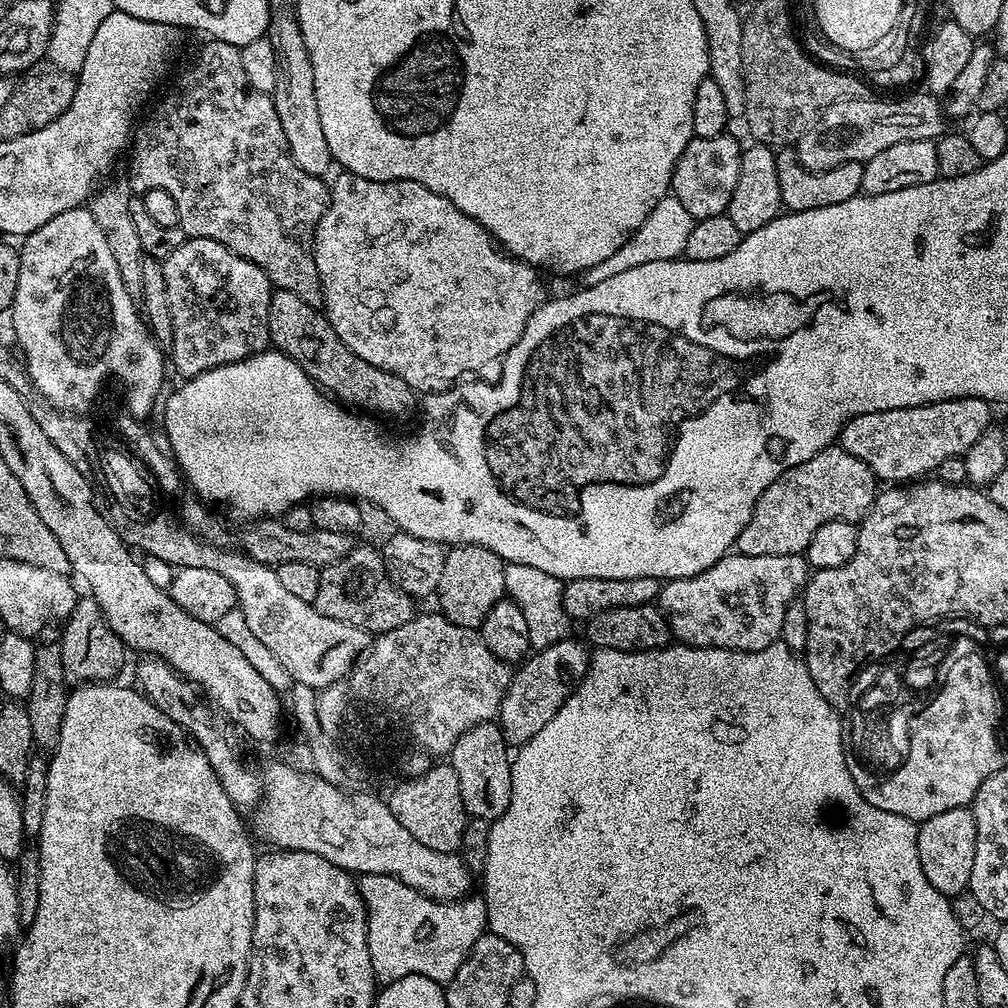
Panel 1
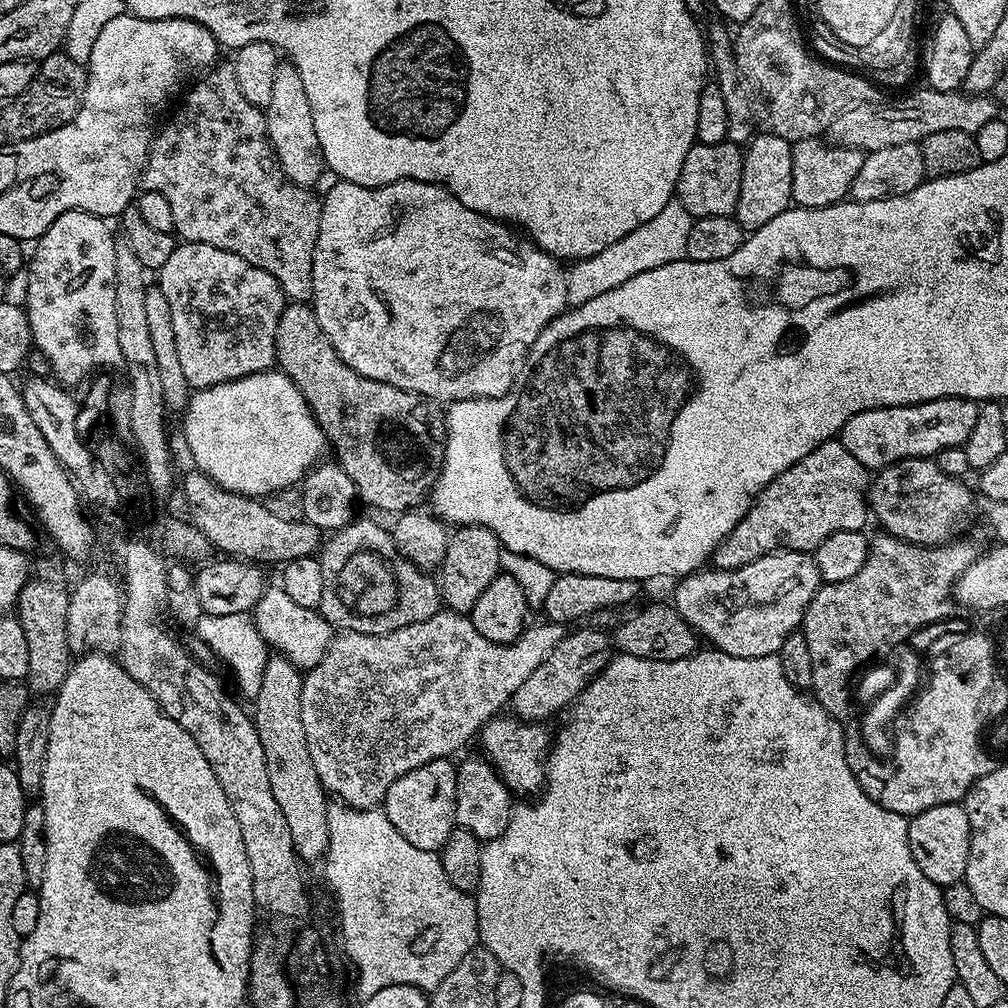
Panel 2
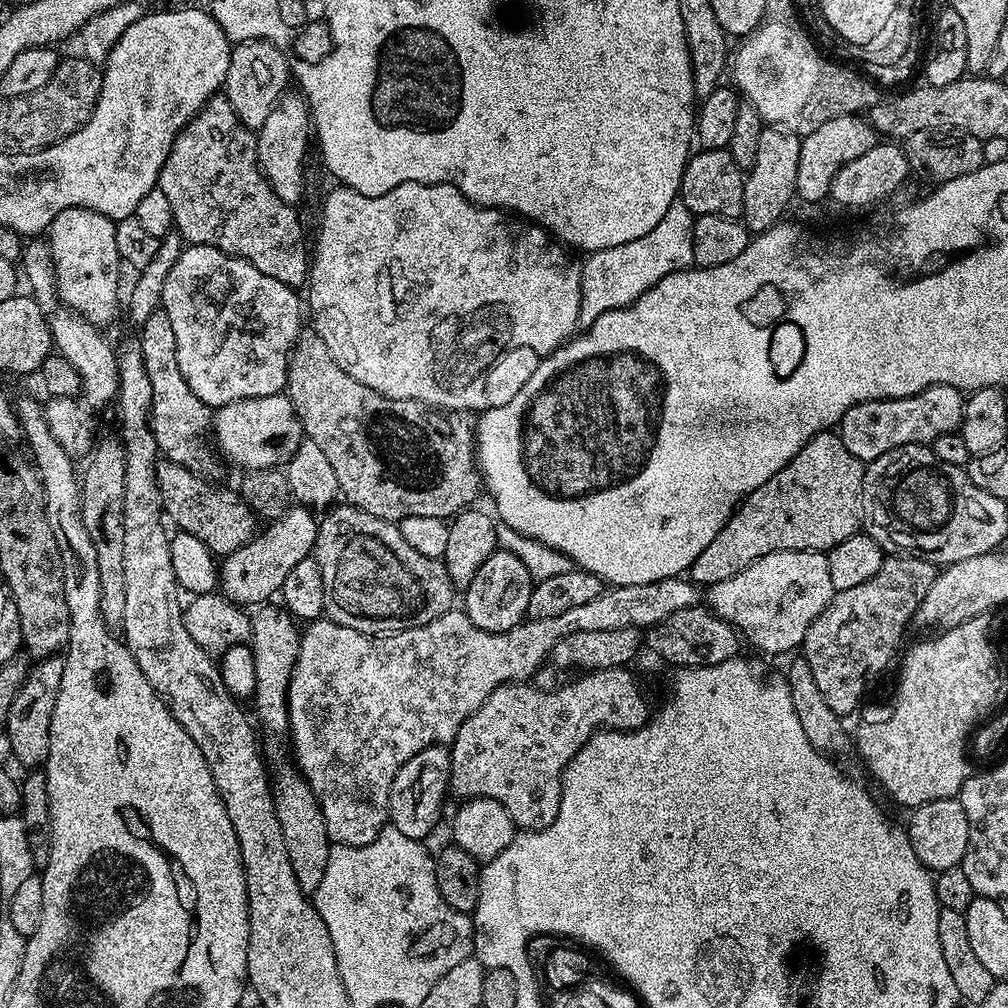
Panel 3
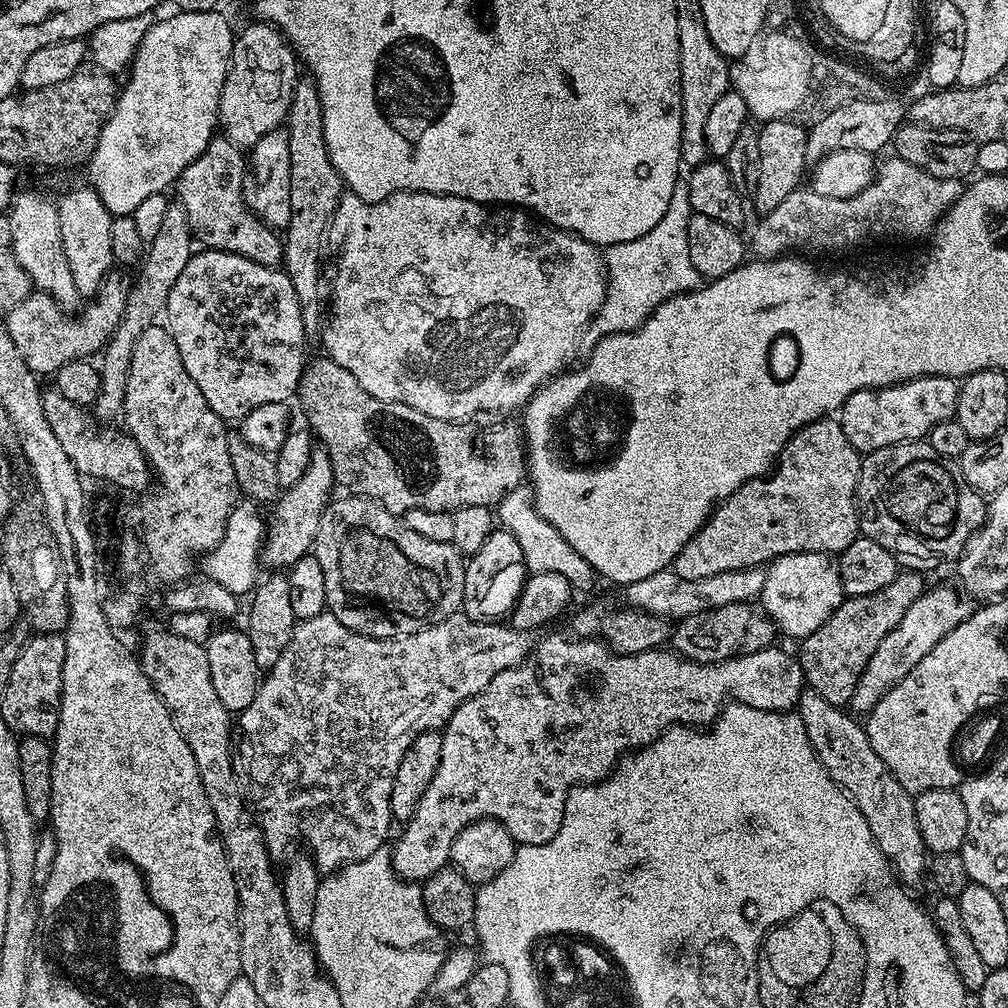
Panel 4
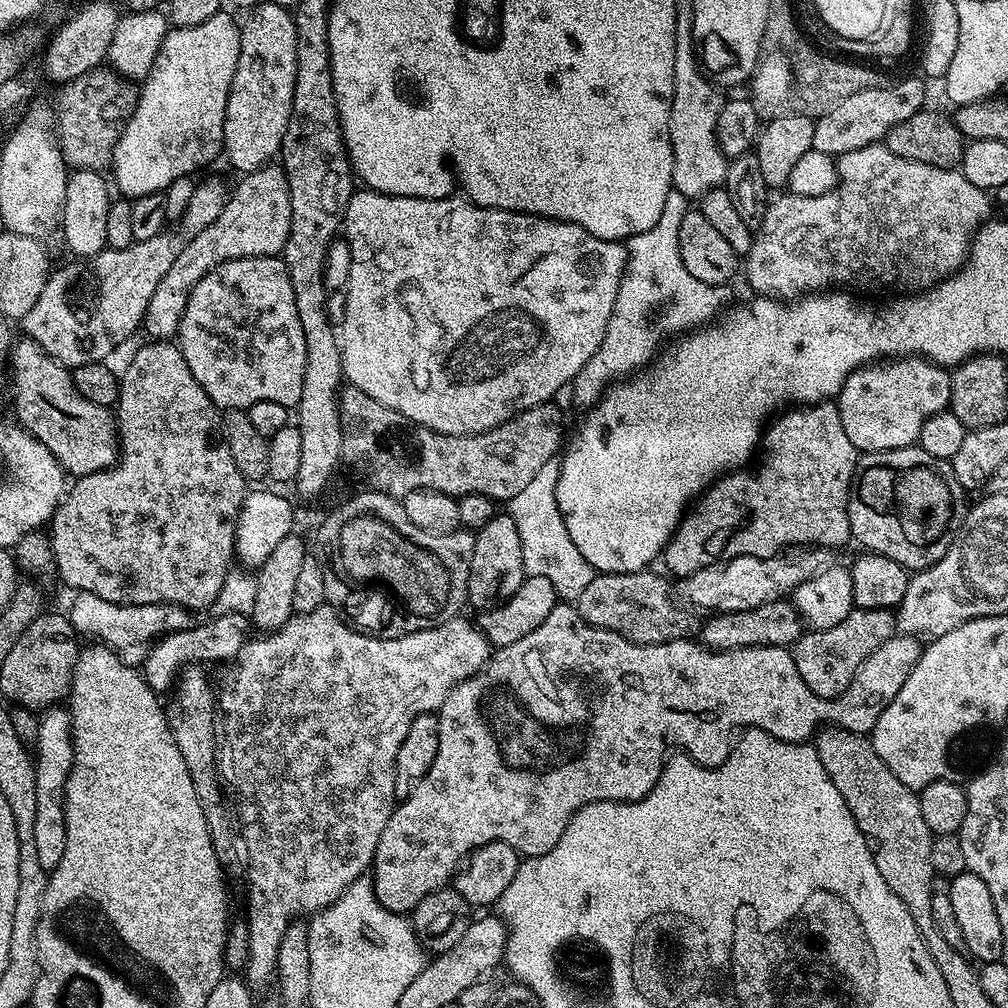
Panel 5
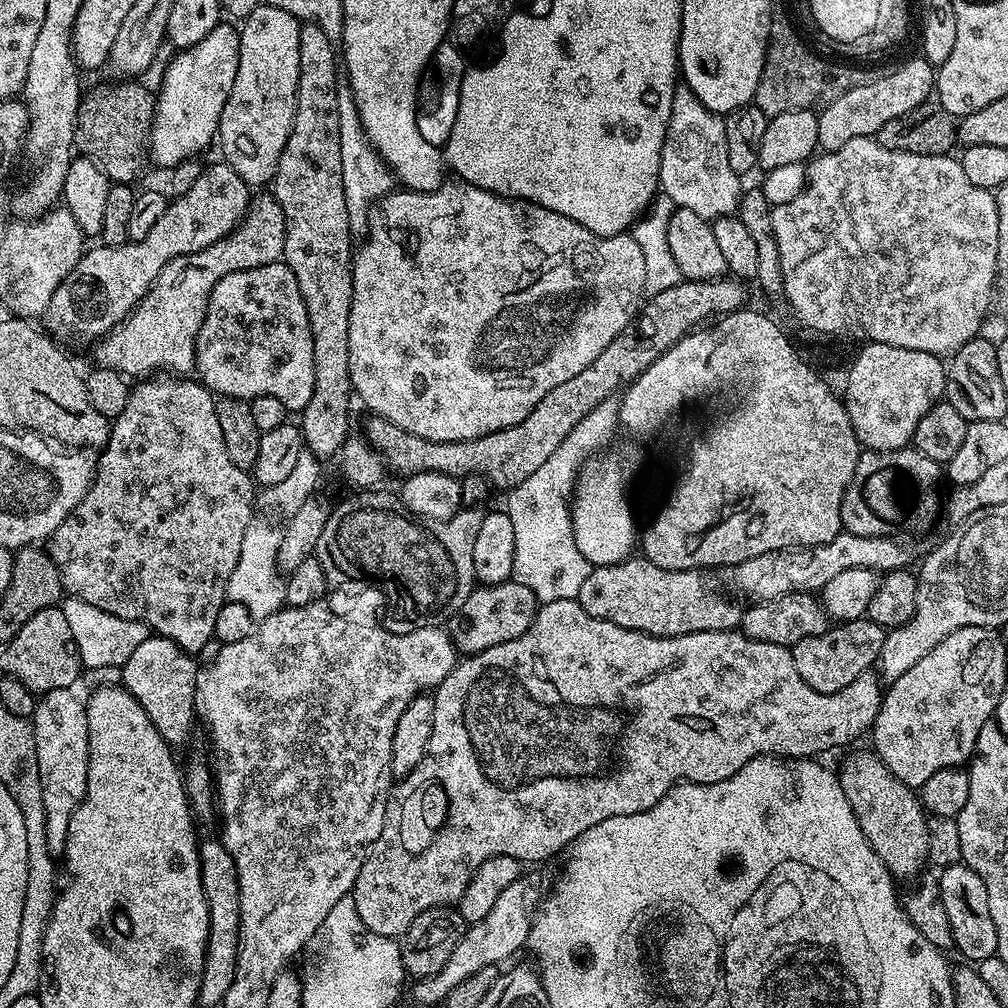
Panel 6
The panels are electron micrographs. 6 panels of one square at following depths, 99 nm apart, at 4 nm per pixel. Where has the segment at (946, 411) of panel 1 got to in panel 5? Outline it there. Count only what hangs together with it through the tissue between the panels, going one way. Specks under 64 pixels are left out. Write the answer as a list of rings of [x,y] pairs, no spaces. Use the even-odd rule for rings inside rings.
[[[919,356],[896,358],[891,362],[873,362],[856,369],[846,378],[838,397],[842,430],[846,430],[846,438],[854,442],[860,454],[913,447],[920,439],[926,418],[934,418],[934,414],[945,411],[951,403],[952,372]]]

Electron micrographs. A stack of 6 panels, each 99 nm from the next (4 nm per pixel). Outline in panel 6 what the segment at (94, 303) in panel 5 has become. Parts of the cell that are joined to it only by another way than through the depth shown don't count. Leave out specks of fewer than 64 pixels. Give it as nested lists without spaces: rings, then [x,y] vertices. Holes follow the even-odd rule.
[[[227,162],[219,163],[212,164],[209,168],[207,165],[201,171],[198,182],[194,182],[194,186],[190,186],[190,190],[186,190],[186,194],[175,197],[169,203],[162,218],[158,218],[158,222],[154,222],[154,226],[150,230],[150,234],[146,234],[146,238],[133,240],[122,246],[89,247],[85,251],[84,255],[80,257],[80,261],[74,266],[74,270],[70,270],[70,274],[66,274],[62,286],[58,286],[58,290],[54,290],[54,298],[50,298],[50,306],[42,317],[43,323],[48,323],[47,331],[53,337],[77,336],[80,340],[99,341],[107,336],[113,328],[118,328],[122,321],[136,309],[136,304],[148,293],[150,286],[158,278],[158,274],[162,274],[162,270],[169,262],[179,256],[206,250],[206,246],[214,246],[214,242],[218,242],[223,236],[229,236],[234,231],[237,224],[248,213],[248,206],[252,203],[254,196],[253,193],[248,193],[251,191],[247,182],[238,178],[236,171]]]

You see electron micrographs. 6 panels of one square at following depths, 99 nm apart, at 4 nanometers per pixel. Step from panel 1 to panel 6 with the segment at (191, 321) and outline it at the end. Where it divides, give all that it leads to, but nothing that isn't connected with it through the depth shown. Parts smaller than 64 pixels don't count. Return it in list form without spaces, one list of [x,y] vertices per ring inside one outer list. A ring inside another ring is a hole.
[[[287,264],[254,266],[250,270],[226,274],[226,278],[218,281],[196,335],[194,372],[199,383],[217,397],[229,396],[251,402],[259,396],[269,396],[278,398],[289,413],[303,412],[306,402],[310,402],[310,394],[314,394],[314,342],[306,318],[306,302],[302,302],[302,290],[298,290],[298,282]]]

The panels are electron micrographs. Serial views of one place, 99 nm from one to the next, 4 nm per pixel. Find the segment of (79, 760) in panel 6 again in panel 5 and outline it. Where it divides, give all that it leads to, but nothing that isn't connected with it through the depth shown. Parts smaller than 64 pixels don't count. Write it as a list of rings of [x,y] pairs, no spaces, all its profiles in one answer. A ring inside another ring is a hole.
[[[53,705],[41,713],[38,738],[34,741],[35,812],[34,846],[42,868],[52,871],[62,860],[66,850],[65,786],[73,762],[72,718],[67,707]]]

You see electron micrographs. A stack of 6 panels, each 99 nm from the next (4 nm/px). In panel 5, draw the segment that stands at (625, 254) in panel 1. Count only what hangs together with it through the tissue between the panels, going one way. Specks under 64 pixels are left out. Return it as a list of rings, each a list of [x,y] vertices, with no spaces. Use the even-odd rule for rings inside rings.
[[[676,189],[668,191],[661,217],[654,226],[642,234],[631,236],[626,241],[628,264],[624,270],[623,280],[619,284],[618,298],[614,298],[614,310],[610,310],[606,334],[598,350],[590,358],[590,362],[586,362],[582,370],[578,370],[574,381],[576,396],[580,400],[585,400],[585,405],[595,405],[613,382],[643,369],[657,355],[656,343],[660,340],[660,328],[652,324],[652,315],[663,304],[672,304],[672,309],[664,316],[665,322],[672,328],[688,330],[719,317],[722,309],[733,303],[731,300],[734,292],[729,283],[701,282],[694,274],[690,274],[682,263],[678,233],[679,227],[682,226],[682,218],[688,211],[686,204],[688,198],[680,191]]]

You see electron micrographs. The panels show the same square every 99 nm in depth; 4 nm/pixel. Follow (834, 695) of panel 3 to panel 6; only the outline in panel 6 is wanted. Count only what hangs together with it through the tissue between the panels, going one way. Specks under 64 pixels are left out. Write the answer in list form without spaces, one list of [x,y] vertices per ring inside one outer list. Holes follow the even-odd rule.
[[[861,618],[845,620],[835,626],[829,626],[822,634],[814,638],[802,638],[802,642],[793,644],[790,651],[802,682],[822,694],[834,694],[842,686],[850,686],[858,674],[869,671],[879,661],[882,642],[886,629],[873,620]]]

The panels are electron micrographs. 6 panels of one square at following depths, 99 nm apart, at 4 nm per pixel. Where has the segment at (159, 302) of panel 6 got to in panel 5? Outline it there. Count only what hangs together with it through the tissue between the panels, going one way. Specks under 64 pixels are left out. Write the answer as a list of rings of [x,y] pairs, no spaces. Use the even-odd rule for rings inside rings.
[[[273,162],[253,172],[245,172],[239,179],[236,188],[234,184],[231,189],[220,217],[210,226],[203,228],[193,240],[188,241],[187,246],[182,250],[182,254],[178,254],[178,258],[174,258],[174,266],[170,266],[170,270],[166,270],[166,278],[162,278],[162,282],[156,284],[154,298],[150,298],[150,306],[146,310],[142,325],[143,331],[149,332],[149,337],[172,338],[179,333],[182,314],[186,310],[186,302],[192,292],[192,287],[207,272],[214,270],[222,262],[250,258],[251,256],[280,256],[283,253],[286,238],[290,238],[290,222],[292,221],[290,186],[283,167],[279,163]]]

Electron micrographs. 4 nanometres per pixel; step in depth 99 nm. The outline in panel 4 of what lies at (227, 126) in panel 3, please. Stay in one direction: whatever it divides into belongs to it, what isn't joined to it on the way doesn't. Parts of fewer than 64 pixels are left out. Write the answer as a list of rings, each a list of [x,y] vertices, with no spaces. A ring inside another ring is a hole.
[[[220,134],[202,150],[202,154],[176,179],[174,185],[175,199],[186,210],[186,218],[192,227],[193,237],[200,240],[205,249],[218,252],[233,252],[242,258],[250,258],[250,262],[258,262],[271,268],[283,265],[284,242],[281,233],[272,228],[265,220],[260,220],[244,202],[244,173],[246,171],[245,153],[235,142]]]

